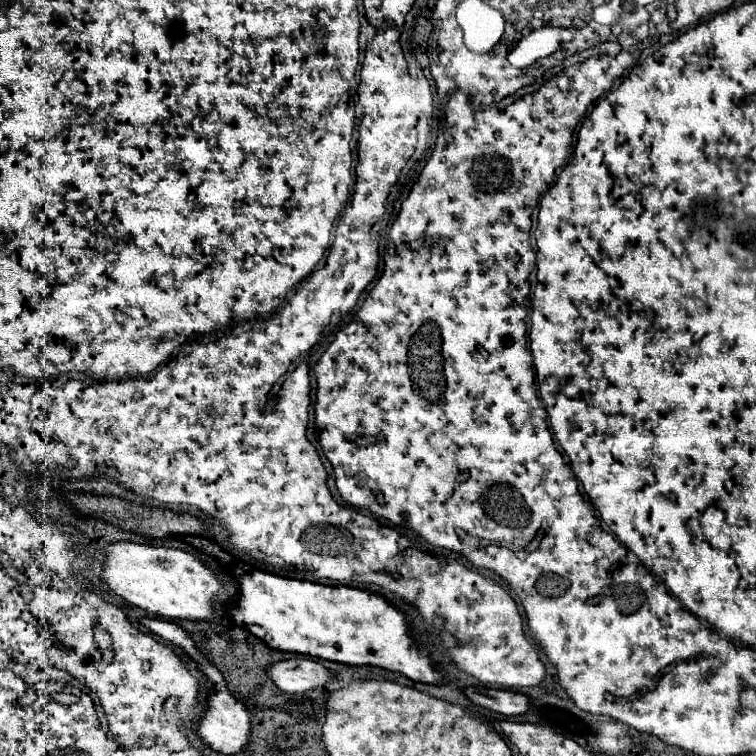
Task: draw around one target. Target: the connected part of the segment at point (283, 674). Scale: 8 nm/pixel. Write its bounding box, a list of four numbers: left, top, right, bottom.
[266,657,332,693]

